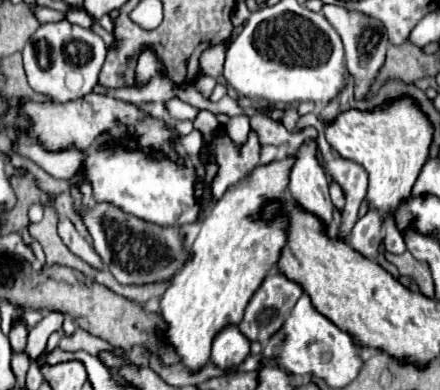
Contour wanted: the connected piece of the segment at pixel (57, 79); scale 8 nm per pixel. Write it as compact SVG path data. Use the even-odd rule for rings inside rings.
M69 20L57 24L41 24L23 50L29 86L39 94L49 96L53 102L83 98L97 86L97 76L105 62L105 54L105 42L87 28L71 24Z

